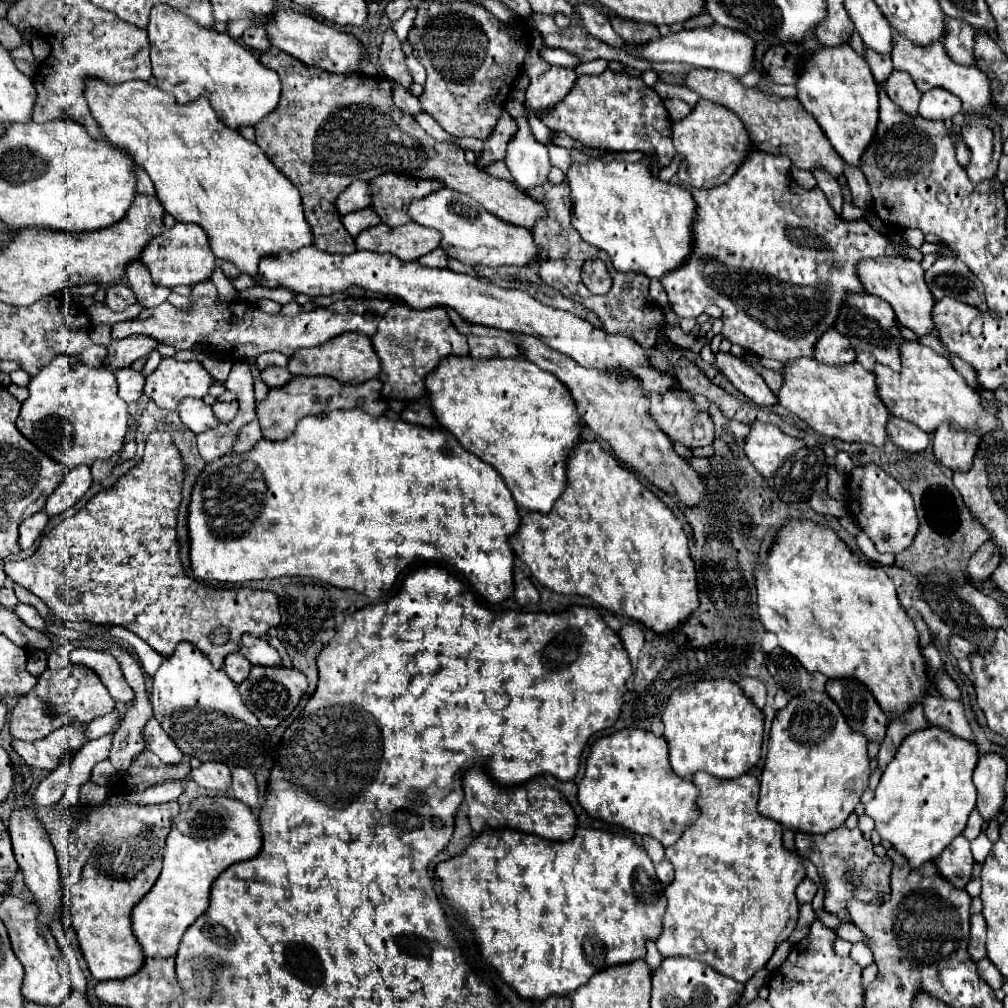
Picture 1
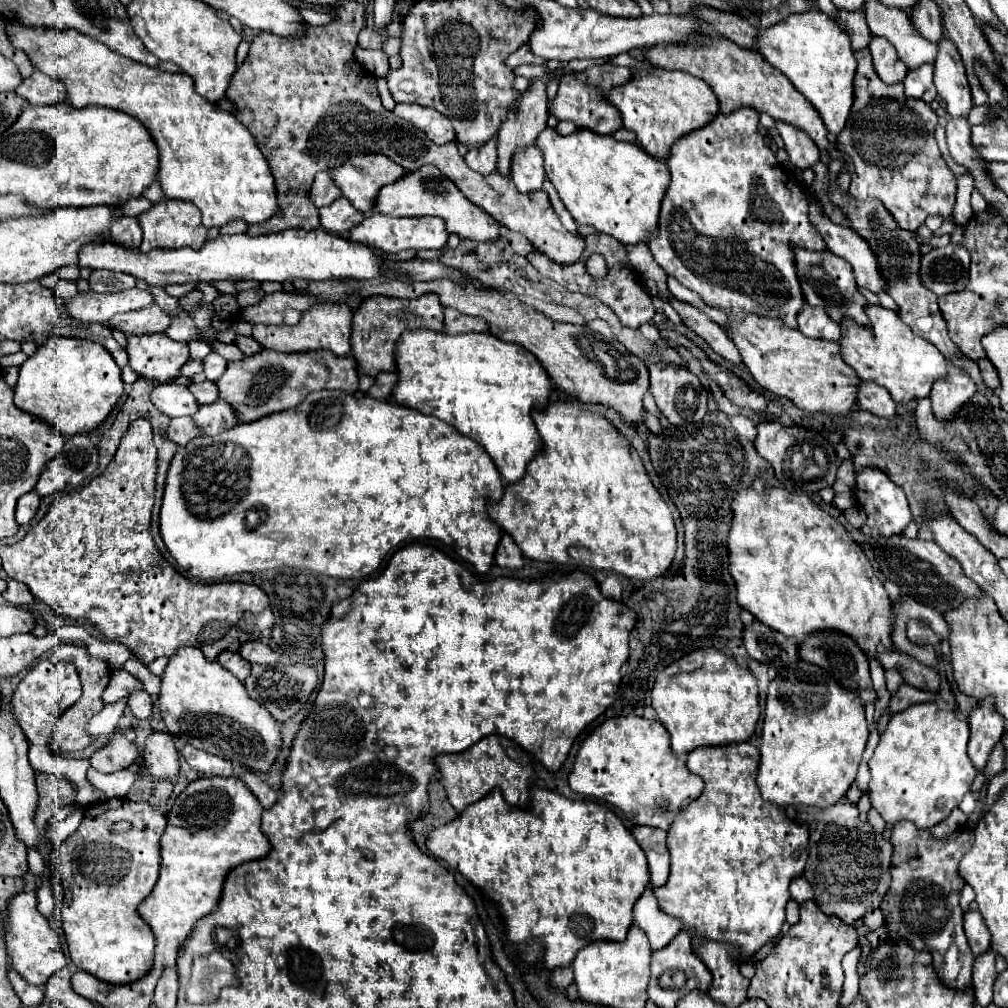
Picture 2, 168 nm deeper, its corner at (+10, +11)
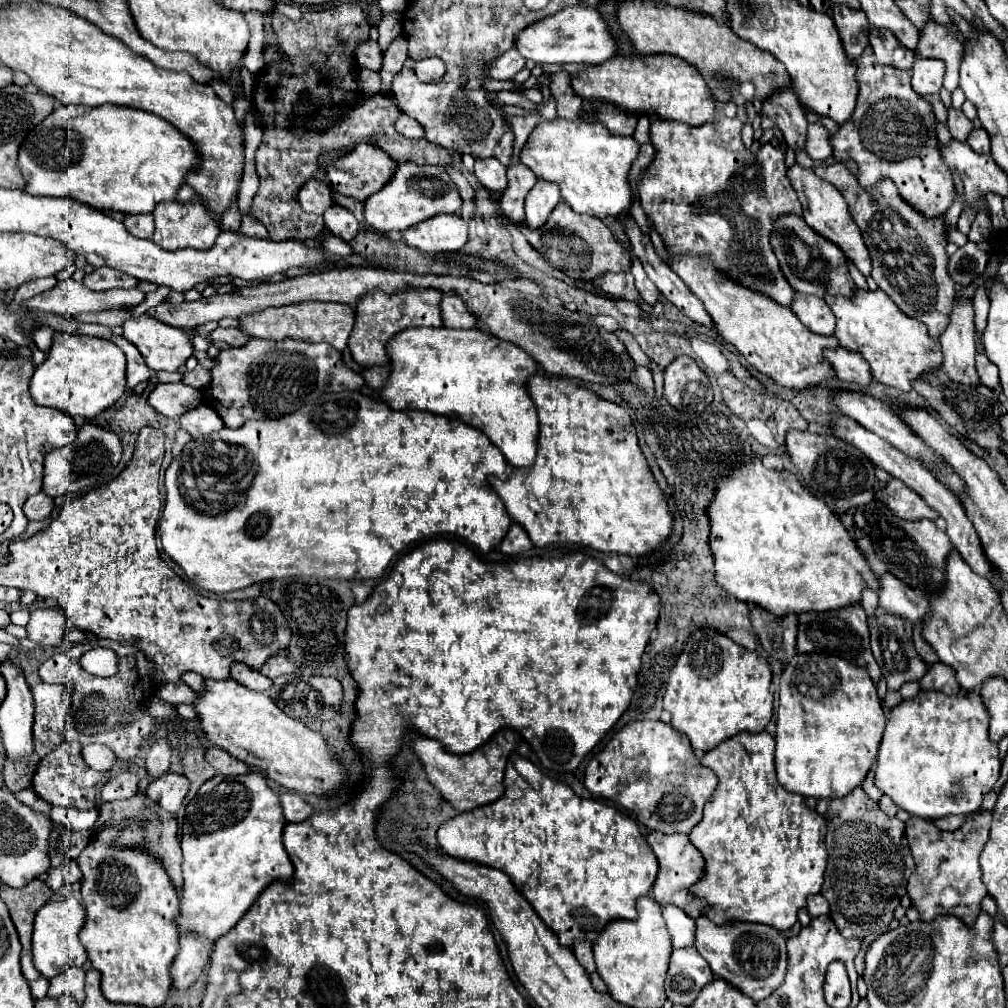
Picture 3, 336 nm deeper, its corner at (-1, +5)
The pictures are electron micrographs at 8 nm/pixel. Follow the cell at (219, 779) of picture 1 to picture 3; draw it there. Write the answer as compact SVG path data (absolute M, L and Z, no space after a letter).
M209 748L205 754L205 760L219 772L225 776L239 776L239 774L247 774L247 766L245 762L237 762L237 758L233 758L229 752L221 750L221 748Z

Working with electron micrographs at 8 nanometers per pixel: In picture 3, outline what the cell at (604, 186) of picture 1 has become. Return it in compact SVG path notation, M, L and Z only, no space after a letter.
M555 118L533 128L519 158L537 178L555 182L561 190L561 198L573 208L573 212L605 218L627 212L631 206L627 172L637 152L639 144L633 138L613 136L601 122Z

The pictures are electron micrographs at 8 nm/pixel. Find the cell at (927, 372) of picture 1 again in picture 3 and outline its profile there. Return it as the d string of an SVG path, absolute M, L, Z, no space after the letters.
M857 288L851 298L837 294L837 298L825 298L825 302L831 306L837 318L835 338L841 346L863 354L877 382L893 386L901 392L909 392L911 380L937 370L943 364L941 346L927 334L923 322L905 316L883 290Z

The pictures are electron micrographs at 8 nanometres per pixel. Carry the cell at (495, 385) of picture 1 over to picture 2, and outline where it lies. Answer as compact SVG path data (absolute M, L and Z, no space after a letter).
M412 330L398 340L396 364L398 384L392 396L398 404L438 416L458 428L458 432L482 444L508 484L522 480L530 460L542 452L532 412L548 406L554 388L534 354L492 334L452 336Z

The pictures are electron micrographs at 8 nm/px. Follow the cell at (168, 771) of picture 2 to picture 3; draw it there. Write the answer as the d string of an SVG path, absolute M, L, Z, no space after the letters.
M167 772L165 776L151 782L147 788L147 796L171 814L179 810L187 792L189 792L189 780L183 774L175 772Z

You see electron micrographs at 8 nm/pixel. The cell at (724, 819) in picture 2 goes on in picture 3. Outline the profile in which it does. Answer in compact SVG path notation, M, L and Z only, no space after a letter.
M763 730L757 734L735 734L735 738L727 738L701 758L701 764L717 774L719 786L705 804L703 820L689 834L691 842L705 858L705 878L693 886L693 894L711 904L703 914L717 924L727 920L761 922L783 932L797 922L797 910L805 908L807 896L821 892L827 868L827 818L777 782L773 756L775 738Z

